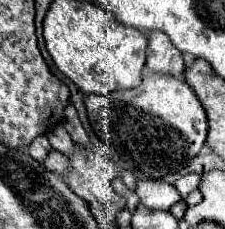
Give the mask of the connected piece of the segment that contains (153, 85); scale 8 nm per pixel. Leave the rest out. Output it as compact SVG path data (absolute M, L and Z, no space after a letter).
M147 73L143 75L141 85L135 89L113 91L111 95L87 95L85 107L93 131L107 145L111 161L115 161L121 169L135 173L137 179L161 179L169 173L183 169L201 151L207 139L205 109L197 95L193 93L193 89L181 77Z

